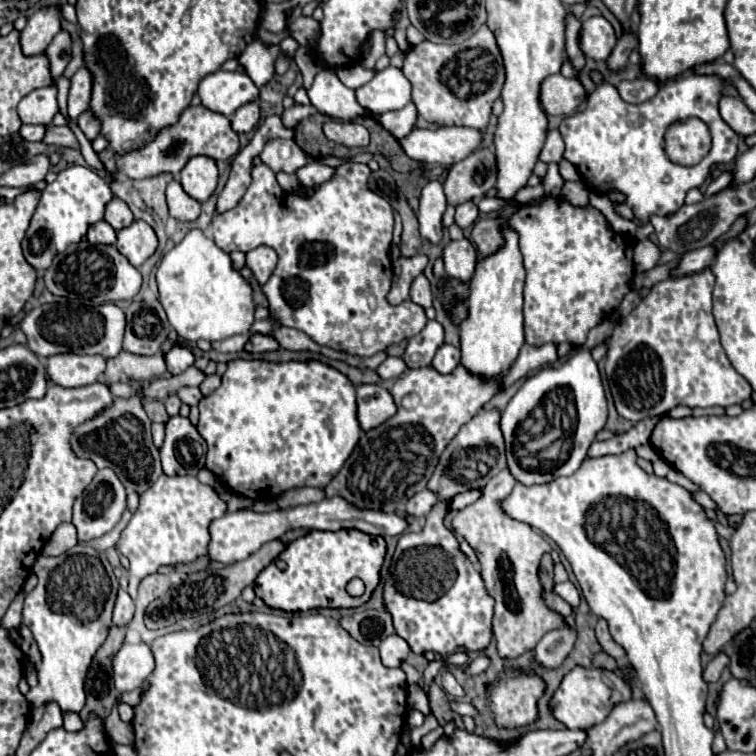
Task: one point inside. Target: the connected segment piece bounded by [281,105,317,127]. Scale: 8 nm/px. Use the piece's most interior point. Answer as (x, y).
(291, 117)

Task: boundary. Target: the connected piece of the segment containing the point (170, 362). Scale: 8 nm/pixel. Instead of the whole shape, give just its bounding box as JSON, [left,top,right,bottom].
[165,347,195,375]

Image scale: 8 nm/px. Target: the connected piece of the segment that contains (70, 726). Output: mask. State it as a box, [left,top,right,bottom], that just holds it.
[63,712,83,732]

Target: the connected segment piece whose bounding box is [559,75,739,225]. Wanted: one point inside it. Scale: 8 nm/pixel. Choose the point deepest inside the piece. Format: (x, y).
(616, 146)

